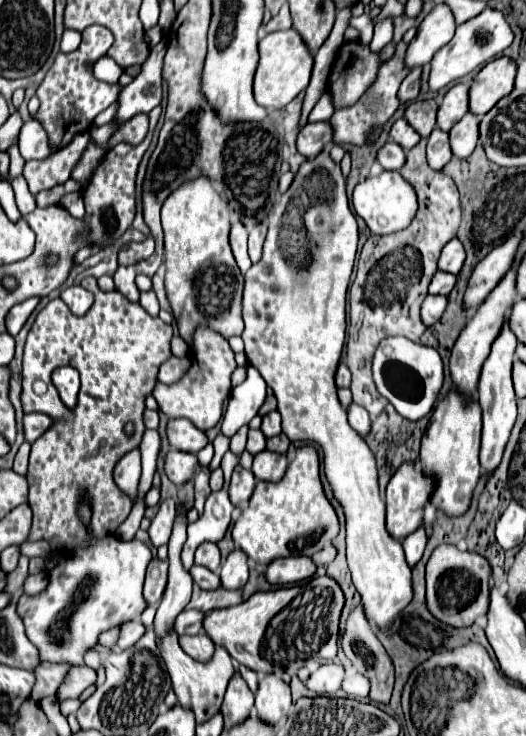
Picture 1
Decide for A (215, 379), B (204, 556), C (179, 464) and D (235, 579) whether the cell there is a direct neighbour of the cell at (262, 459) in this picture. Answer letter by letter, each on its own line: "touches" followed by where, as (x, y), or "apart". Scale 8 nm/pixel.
A: apart
B: apart
C: apart
D: apart

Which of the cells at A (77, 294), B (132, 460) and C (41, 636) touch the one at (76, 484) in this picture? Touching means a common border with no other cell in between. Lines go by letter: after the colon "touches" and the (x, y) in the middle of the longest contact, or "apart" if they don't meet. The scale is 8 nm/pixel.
A: touches (69, 307)
B: touches (113, 476)
C: touches (93, 535)

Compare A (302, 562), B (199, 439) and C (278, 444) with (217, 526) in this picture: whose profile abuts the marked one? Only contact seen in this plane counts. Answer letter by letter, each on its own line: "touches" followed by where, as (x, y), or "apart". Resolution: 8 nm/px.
A: apart
B: apart
C: apart

